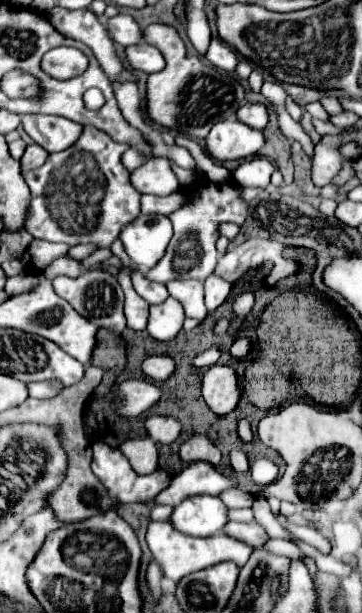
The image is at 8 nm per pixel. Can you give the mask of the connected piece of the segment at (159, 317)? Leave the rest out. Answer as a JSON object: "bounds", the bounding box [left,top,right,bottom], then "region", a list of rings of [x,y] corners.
{"bounds":[146,297,184,341],"region":[[[168,297],[164,303],[150,307],[146,331],[156,341],[170,341],[182,329],[182,321],[184,321],[182,305],[176,299]]]}

